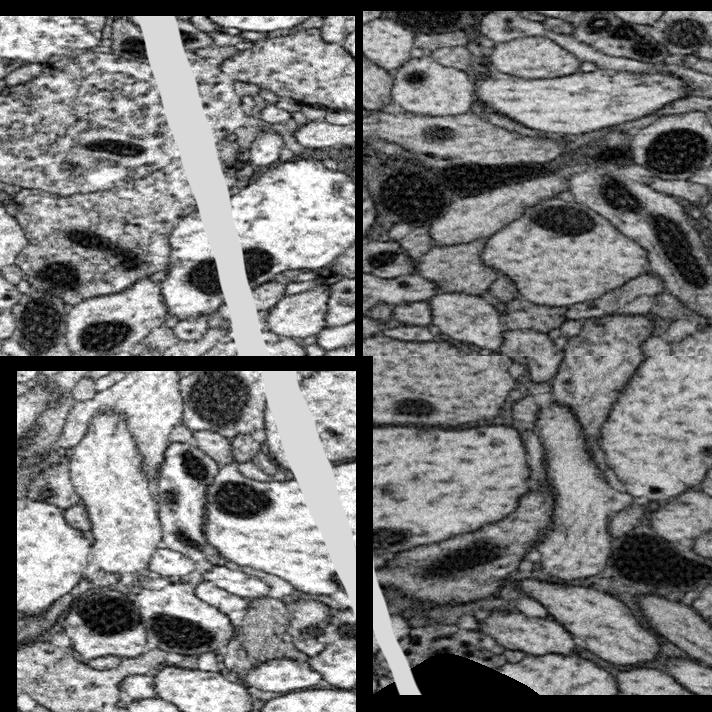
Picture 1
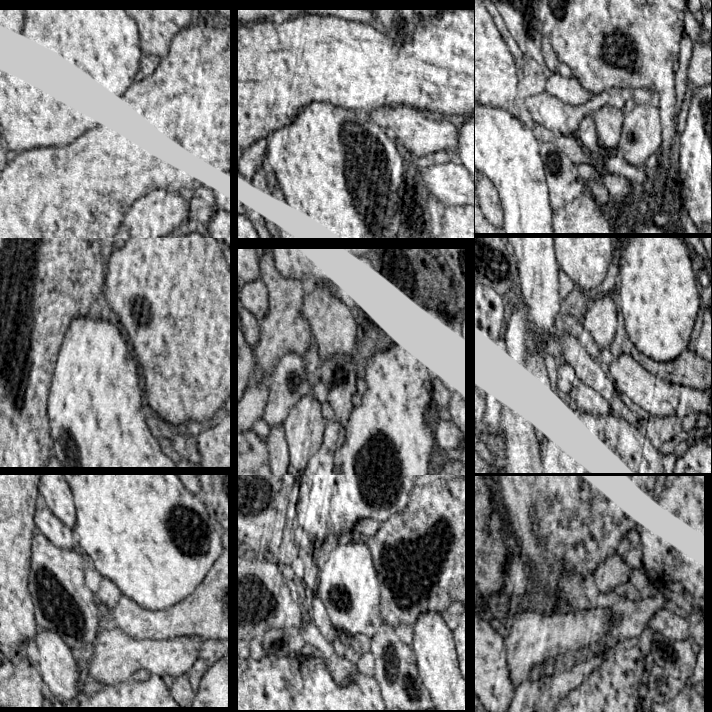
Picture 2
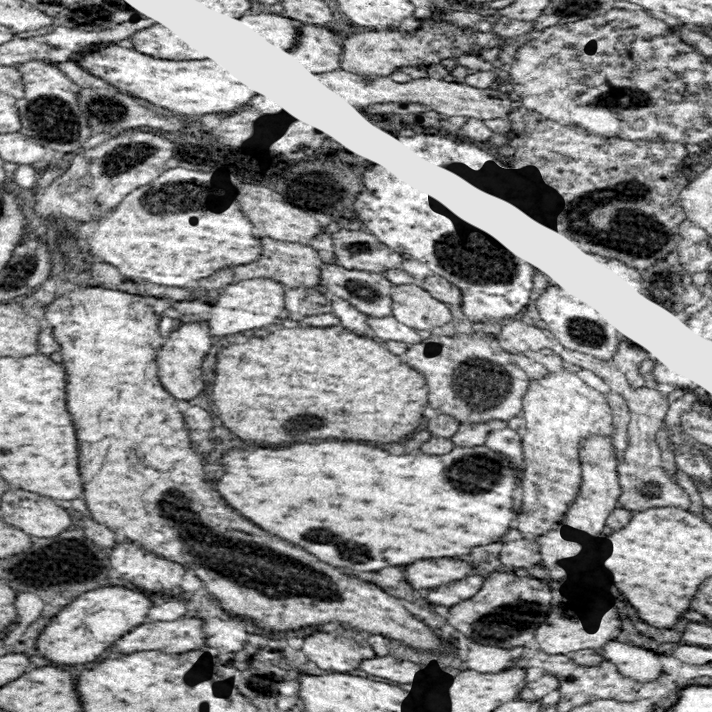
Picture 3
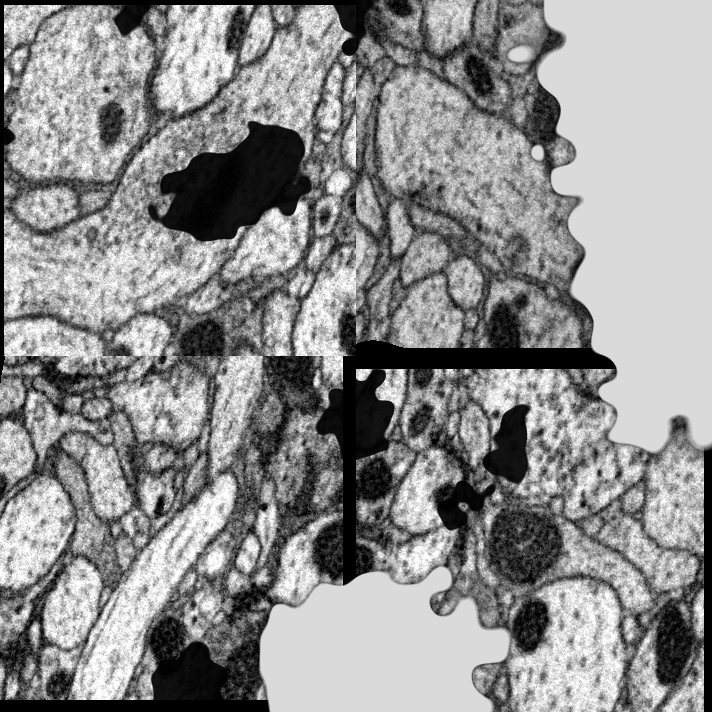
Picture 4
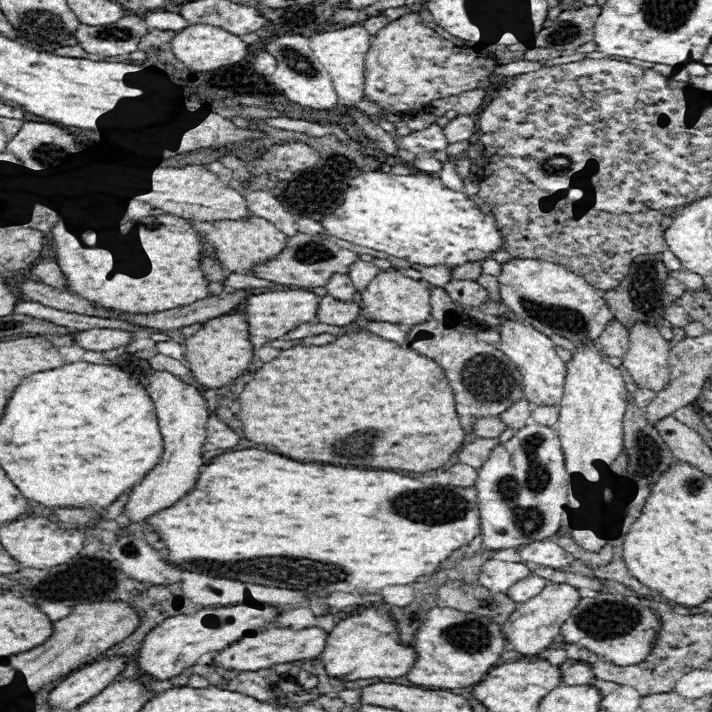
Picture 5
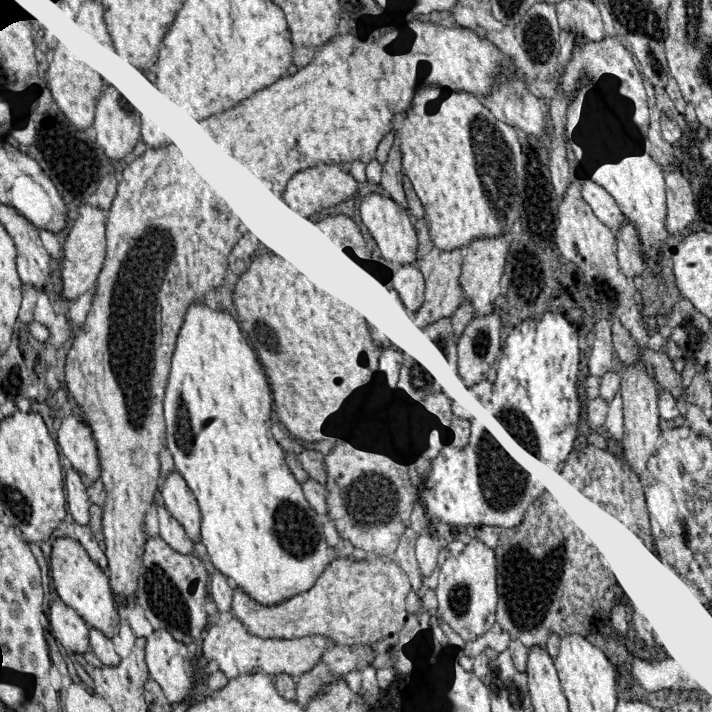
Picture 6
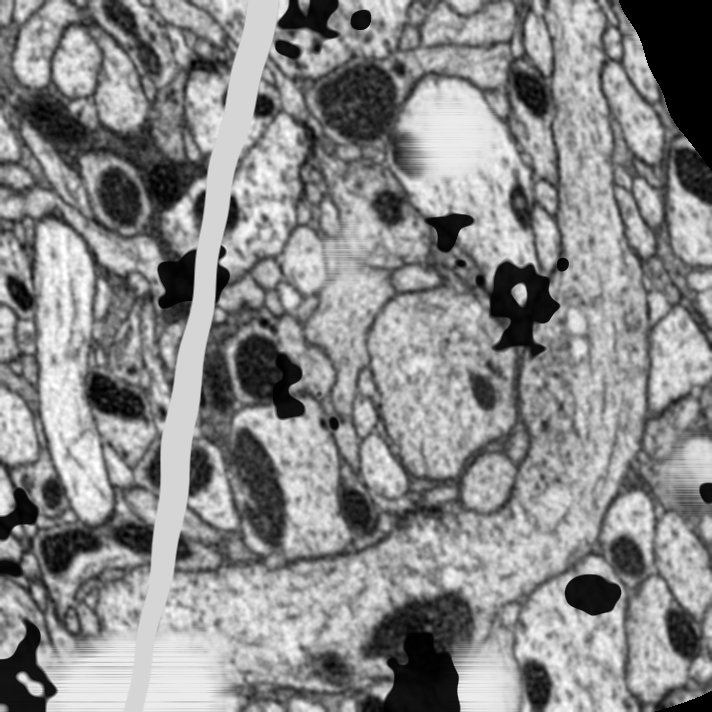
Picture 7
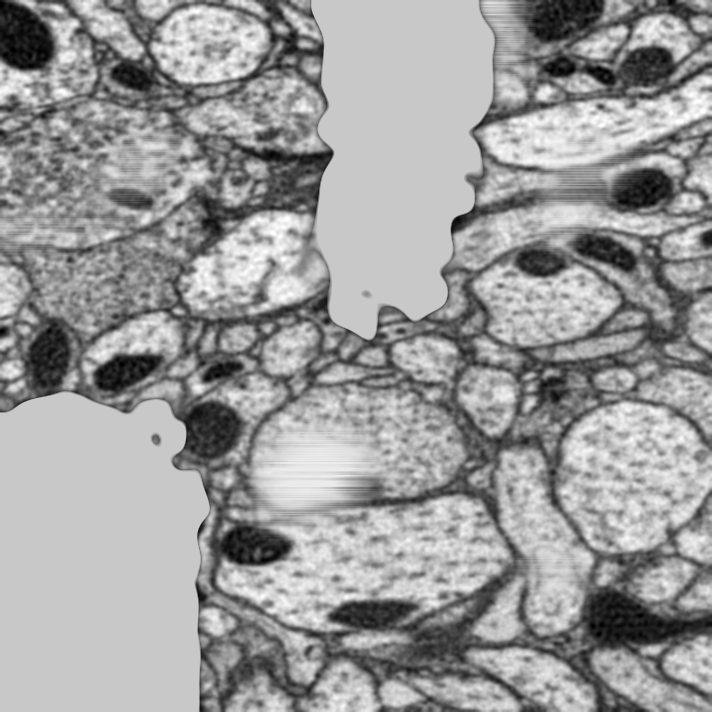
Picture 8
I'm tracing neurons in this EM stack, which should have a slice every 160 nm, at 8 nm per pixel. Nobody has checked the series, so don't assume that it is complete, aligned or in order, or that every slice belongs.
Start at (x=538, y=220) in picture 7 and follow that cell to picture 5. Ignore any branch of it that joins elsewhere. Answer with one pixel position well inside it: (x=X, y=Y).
(x=497, y=576)

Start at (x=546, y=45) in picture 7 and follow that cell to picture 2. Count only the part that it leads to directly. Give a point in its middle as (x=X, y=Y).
(x=58, y=666)

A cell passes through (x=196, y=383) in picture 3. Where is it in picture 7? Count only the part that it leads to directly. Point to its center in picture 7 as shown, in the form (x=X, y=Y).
(x=487, y=484)

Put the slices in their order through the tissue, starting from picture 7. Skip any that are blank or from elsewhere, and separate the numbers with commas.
7, 4, 2, 6, 3, 1, 8, 5

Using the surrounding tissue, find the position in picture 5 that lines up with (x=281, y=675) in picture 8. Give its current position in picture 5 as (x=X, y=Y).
(x=420, y=638)

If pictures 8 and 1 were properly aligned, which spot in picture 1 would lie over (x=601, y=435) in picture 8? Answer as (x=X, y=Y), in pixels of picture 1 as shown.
(x=635, y=367)

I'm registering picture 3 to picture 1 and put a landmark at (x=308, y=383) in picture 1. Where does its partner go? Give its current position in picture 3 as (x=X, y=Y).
(x=425, y=364)

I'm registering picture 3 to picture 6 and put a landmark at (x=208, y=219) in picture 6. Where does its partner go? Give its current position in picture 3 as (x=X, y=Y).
(x=154, y=458)

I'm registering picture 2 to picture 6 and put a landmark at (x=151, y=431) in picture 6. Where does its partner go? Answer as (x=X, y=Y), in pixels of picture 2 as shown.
(x=36, y=439)

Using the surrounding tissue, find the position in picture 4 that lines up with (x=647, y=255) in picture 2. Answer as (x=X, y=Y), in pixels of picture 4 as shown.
(x=21, y=566)

